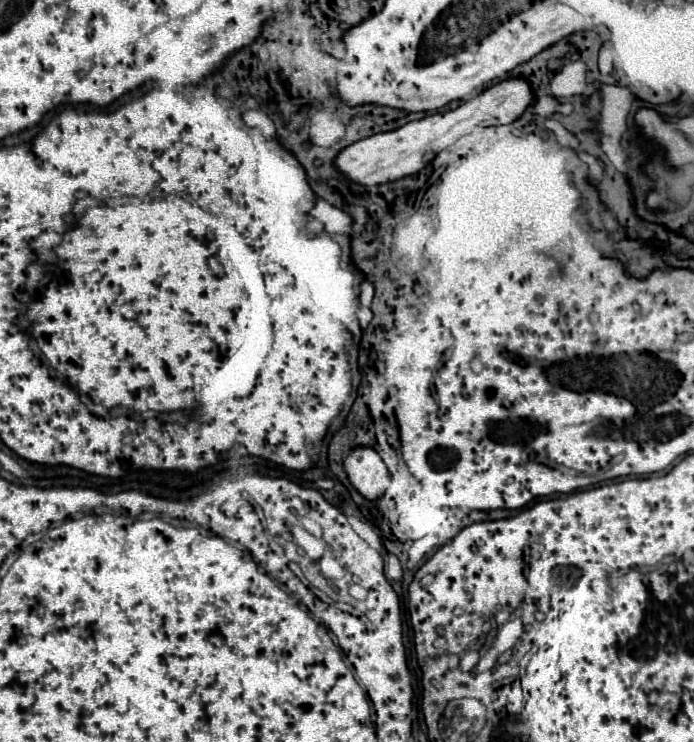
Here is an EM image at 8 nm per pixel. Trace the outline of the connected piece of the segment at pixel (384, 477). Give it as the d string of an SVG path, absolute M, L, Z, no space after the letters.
M356 447L350 455L346 455L344 469L350 477L350 483L368 501L380 499L390 485L390 473L386 463L370 447Z

